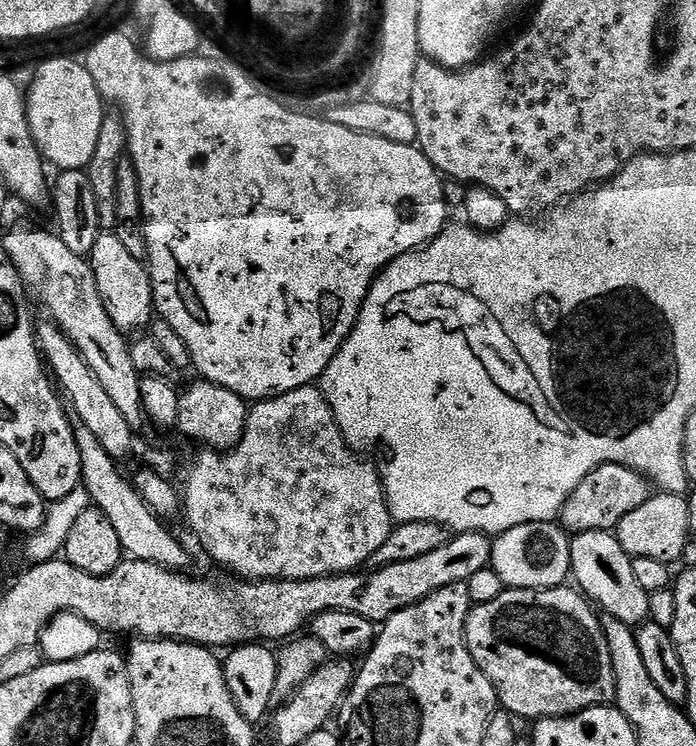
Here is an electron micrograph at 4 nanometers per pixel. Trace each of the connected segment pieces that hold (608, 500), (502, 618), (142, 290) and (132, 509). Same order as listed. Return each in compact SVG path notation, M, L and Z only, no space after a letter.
M603 464L598 466L566 498L564 508L560 512L558 520L565 532L575 534L578 532L612 532L642 502L646 502L654 495L653 485L647 475L636 472L633 468L628 468L624 464Z
M505 587L494 602L475 605L469 612L466 642L482 674L486 674L496 687L499 707L521 721L573 716L588 708L603 708L615 701L614 662L610 662L610 646L606 646L604 625L597 609L575 587Z
M104 230L98 242L94 242L90 263L98 282L102 306L106 306L106 314L110 314L110 322L114 322L114 326L122 333L143 333L154 319L152 280L148 277L145 261L133 258L126 250L126 245L116 237L115 231Z
M79 419L72 420L74 438L78 442L78 454L82 462L80 479L82 486L89 492L91 503L114 525L118 534L118 542L122 542L125 557L154 562L163 568L173 570L188 570L192 564L192 556L176 541L176 536L171 532L169 525L159 516L148 509L148 504L136 491L135 485L128 479L124 480L120 474L121 465L98 442L98 437Z

